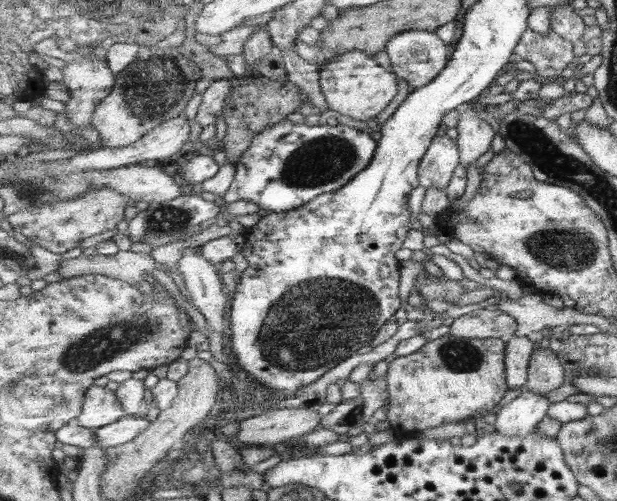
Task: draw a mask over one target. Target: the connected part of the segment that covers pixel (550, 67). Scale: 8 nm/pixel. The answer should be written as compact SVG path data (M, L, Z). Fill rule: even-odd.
M529 29L519 43L515 54L533 64L537 77L557 77L567 67L573 68L579 63L589 63L593 55L575 56L573 43L550 29L546 35L539 35Z

